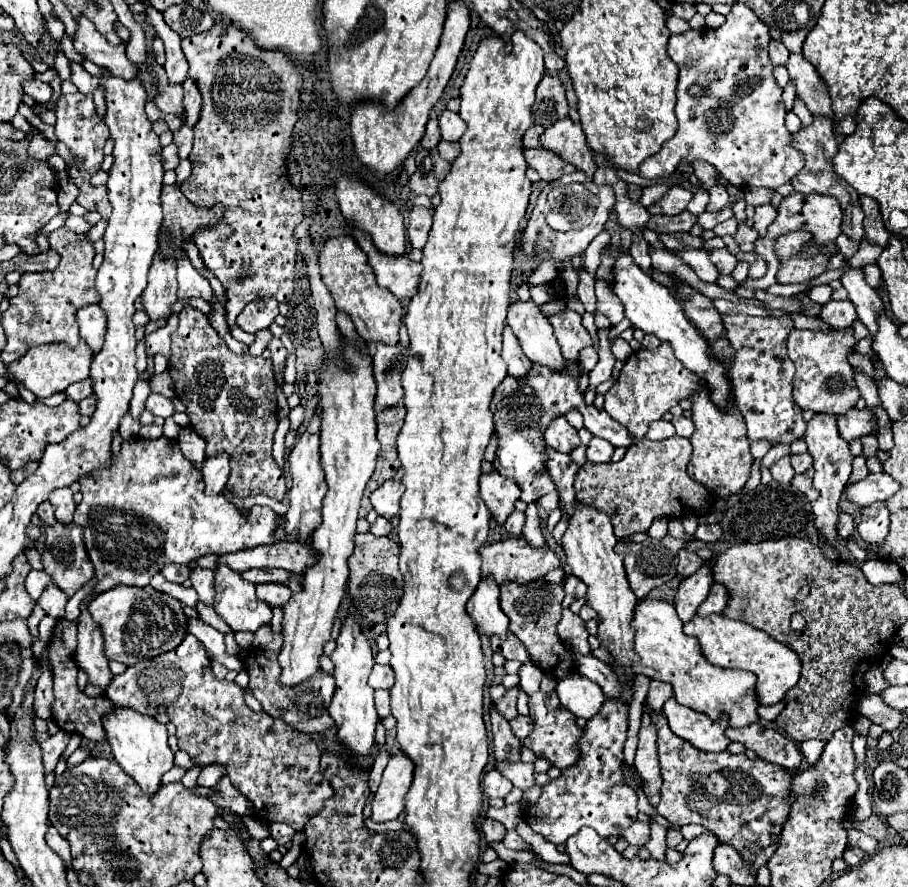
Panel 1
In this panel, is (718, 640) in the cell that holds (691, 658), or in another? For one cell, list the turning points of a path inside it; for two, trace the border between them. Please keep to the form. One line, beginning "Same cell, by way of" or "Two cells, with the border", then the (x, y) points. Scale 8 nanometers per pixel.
Two cells, with the border (684, 623), (684, 632), (697, 638), (701, 646), (701, 653), (704, 653), (706, 660), (710, 664), (725, 669), (745, 670)

